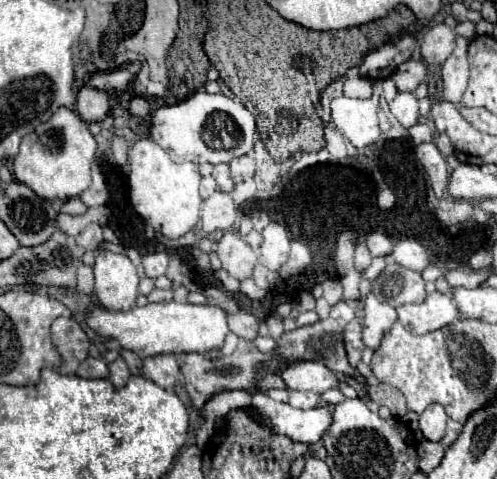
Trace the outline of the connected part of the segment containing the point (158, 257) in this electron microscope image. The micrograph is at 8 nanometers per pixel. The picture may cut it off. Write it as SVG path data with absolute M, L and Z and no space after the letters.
M149 253L143 255L143 267L145 267L145 275L147 277L159 277L165 275L167 267L169 267L169 255L167 253Z

